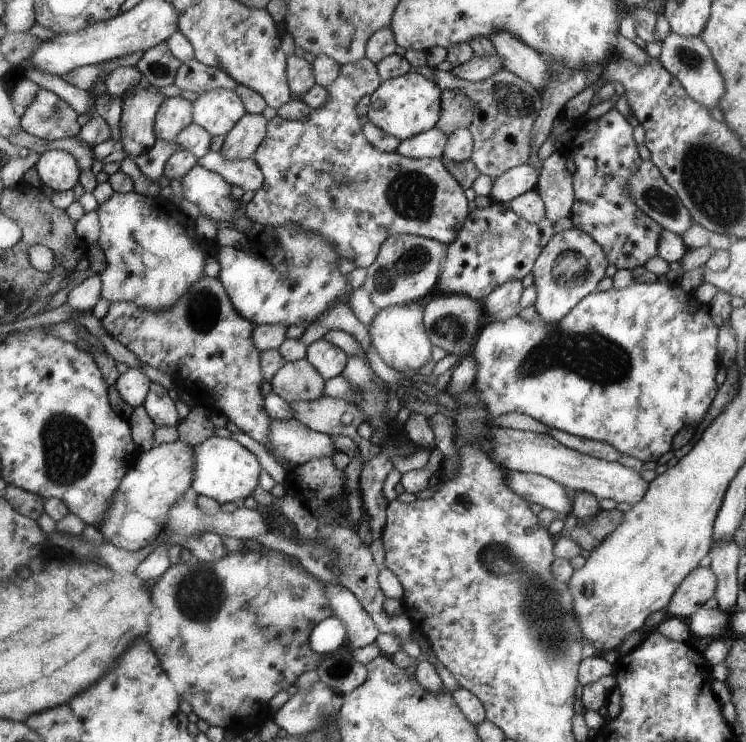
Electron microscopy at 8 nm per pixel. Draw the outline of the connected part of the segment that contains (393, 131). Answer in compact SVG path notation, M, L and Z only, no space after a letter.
M416 72L383 80L370 96L368 119L384 132L404 140L439 126L442 114L443 90L432 80Z

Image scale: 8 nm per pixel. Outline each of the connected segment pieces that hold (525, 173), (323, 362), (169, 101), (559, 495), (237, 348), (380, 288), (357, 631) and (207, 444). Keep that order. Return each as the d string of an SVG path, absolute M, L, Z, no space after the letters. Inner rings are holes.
M530 164L515 166L493 181L489 197L494 201L509 203L527 190L536 188L540 176L540 172Z
M322 338L307 346L306 359L324 380L340 375L349 362L349 356L338 344L335 345Z
M165 97L157 110L154 134L157 140L172 142L192 122L192 104L185 103L183 97Z
M514 471L510 472L510 478L506 484L510 490L514 490L528 502L550 508L558 512L560 517L564 518L572 510L573 503L570 502L568 489L546 476Z
M202 277L168 310L148 310L134 302L110 302L100 324L110 338L134 352L144 364L171 375L197 405L225 414L263 446L270 442L273 419L260 392L266 380L260 366L261 350L253 342L256 326L233 306L220 279Z
M407 234L389 236L377 254L377 260L367 267L362 288L370 294L372 303L378 310L406 302L423 302L436 294L442 261L448 252L449 246L446 243L434 239Z
M324 583L336 617L344 622L348 635L348 649L364 648L375 642L380 634L370 614L364 610L351 590L342 585Z
M214 436L194 445L194 451L197 454L197 476L194 477L192 488L199 495L212 498L220 504L240 500L240 498L244 500L251 496L252 490L258 484L260 464L258 464L258 458L250 450L246 450L234 439Z

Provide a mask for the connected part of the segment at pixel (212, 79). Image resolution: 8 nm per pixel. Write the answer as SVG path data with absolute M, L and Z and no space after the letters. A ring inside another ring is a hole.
M194 58L188 62L184 61L179 66L173 84L181 90L190 90L190 92L201 93L206 90L214 90L214 88L234 92L237 82L226 72L222 72L218 68L210 68Z

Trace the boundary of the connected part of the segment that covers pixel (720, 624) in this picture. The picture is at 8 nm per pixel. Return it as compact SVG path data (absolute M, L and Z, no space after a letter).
M702 607L692 617L684 621L693 637L709 641L729 634L728 620L730 620L729 612L724 612L719 607L713 609Z

